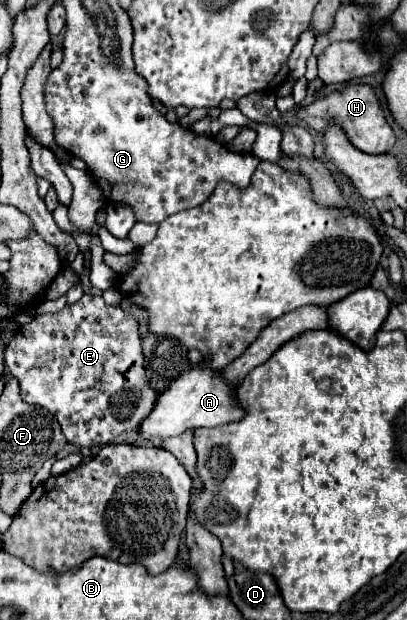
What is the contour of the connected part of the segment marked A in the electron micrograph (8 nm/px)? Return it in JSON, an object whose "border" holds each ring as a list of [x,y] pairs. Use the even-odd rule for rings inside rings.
{"border":[[[202,363],[200,367],[192,367],[190,371],[186,371],[186,375],[180,375],[172,383],[172,387],[168,387],[160,395],[156,407],[140,425],[140,433],[144,439],[162,439],[162,437],[180,435],[186,429],[216,427],[222,423],[238,421],[238,419],[242,419],[244,411],[234,403],[234,397],[232,397],[234,391],[236,391],[236,387],[224,383],[220,379],[218,371],[210,369],[206,363]]]}

